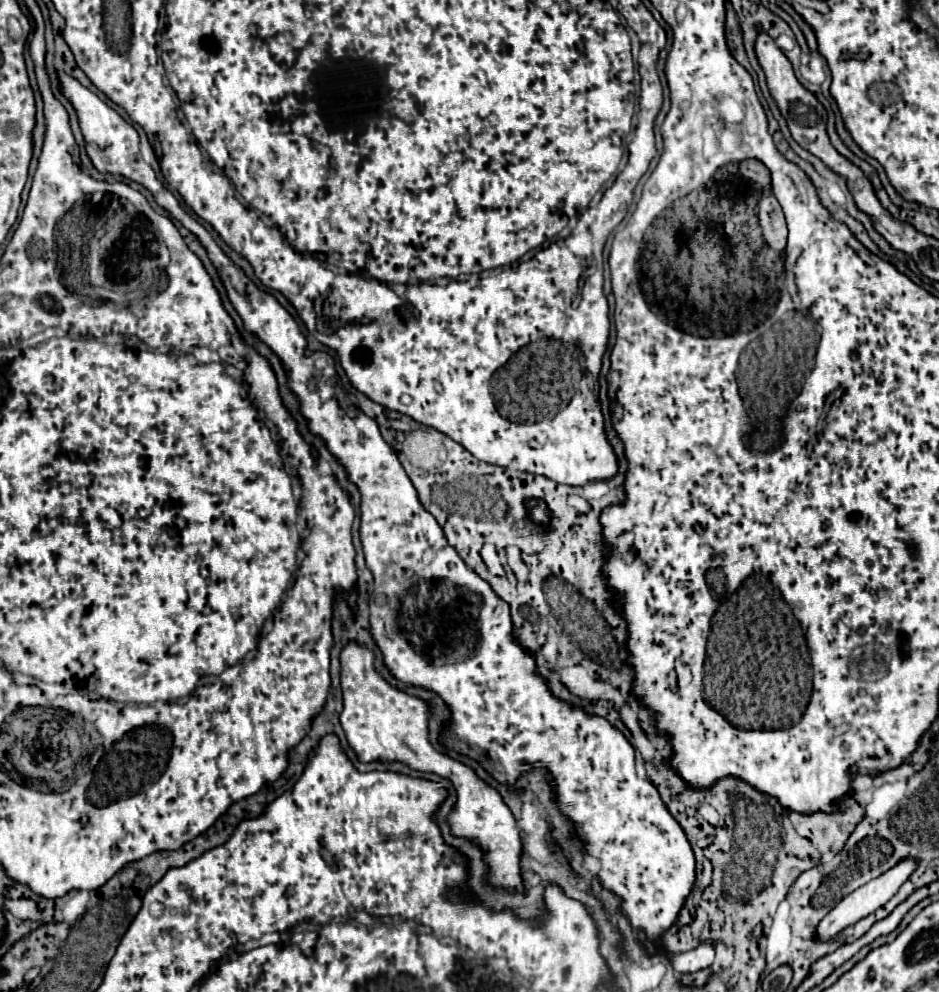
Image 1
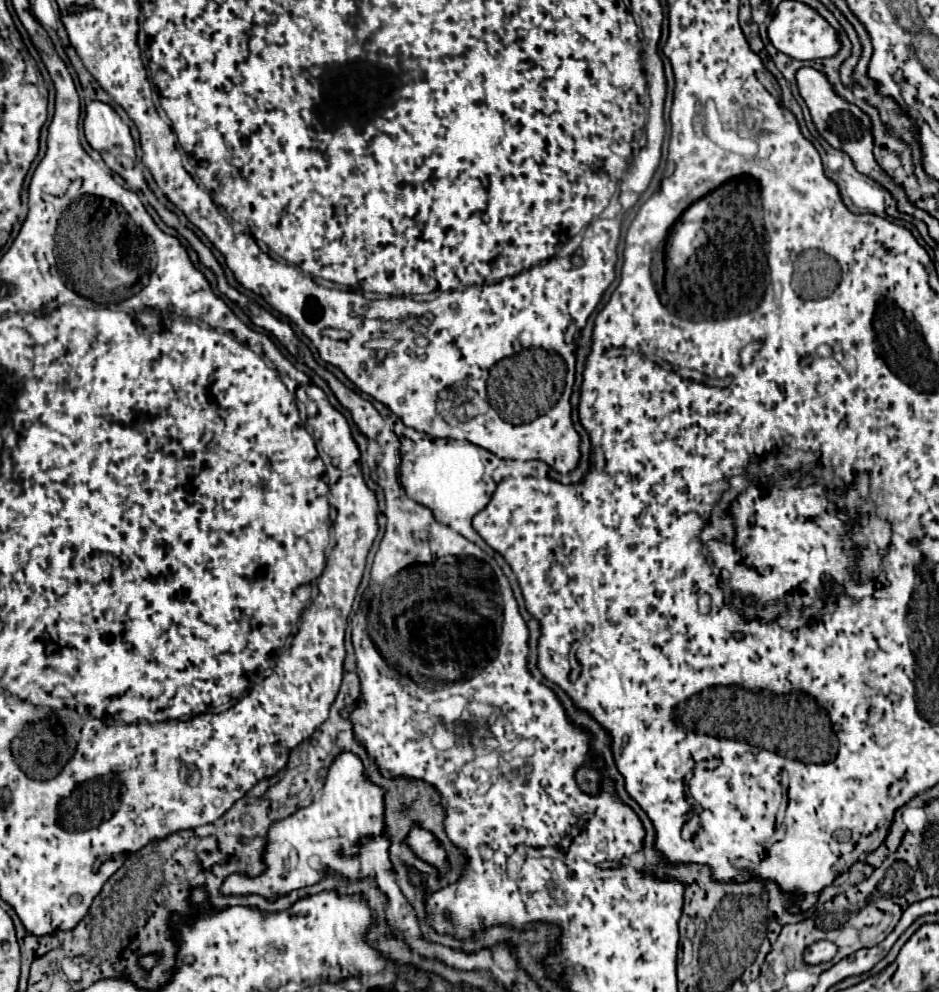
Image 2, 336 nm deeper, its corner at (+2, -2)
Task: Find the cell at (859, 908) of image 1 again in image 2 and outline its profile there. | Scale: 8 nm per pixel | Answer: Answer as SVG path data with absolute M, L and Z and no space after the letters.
M820 940L818 944L812 944L810 948L806 948L804 962L806 964L822 964L822 962L832 960L836 956L836 952L838 952L836 944L826 942L826 940Z

